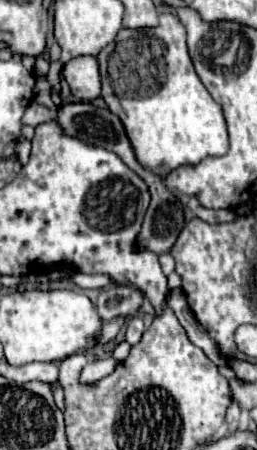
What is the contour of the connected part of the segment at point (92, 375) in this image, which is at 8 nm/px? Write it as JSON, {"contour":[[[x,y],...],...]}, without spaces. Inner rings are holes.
{"contour":[[[114,357],[94,359],[94,361],[90,361],[90,363],[82,369],[82,373],[80,373],[80,383],[82,383],[82,385],[94,385],[94,383],[98,383],[100,379],[108,377],[108,375],[116,369],[116,365],[118,365],[118,361],[116,361]]]}

